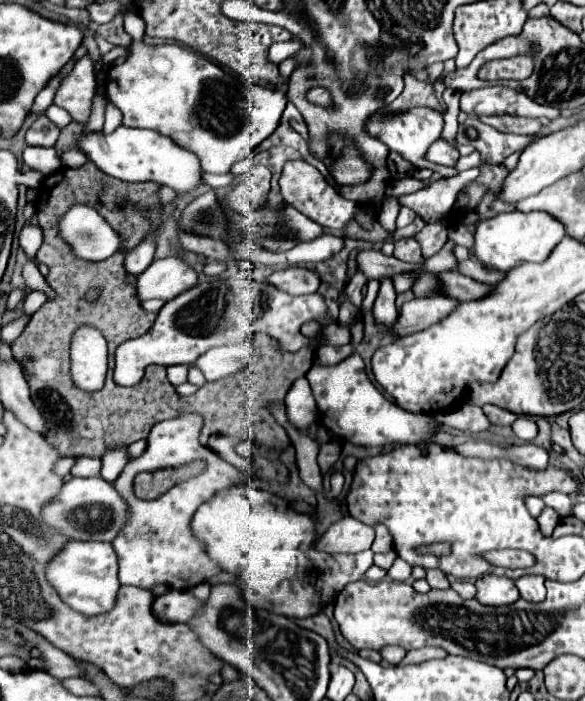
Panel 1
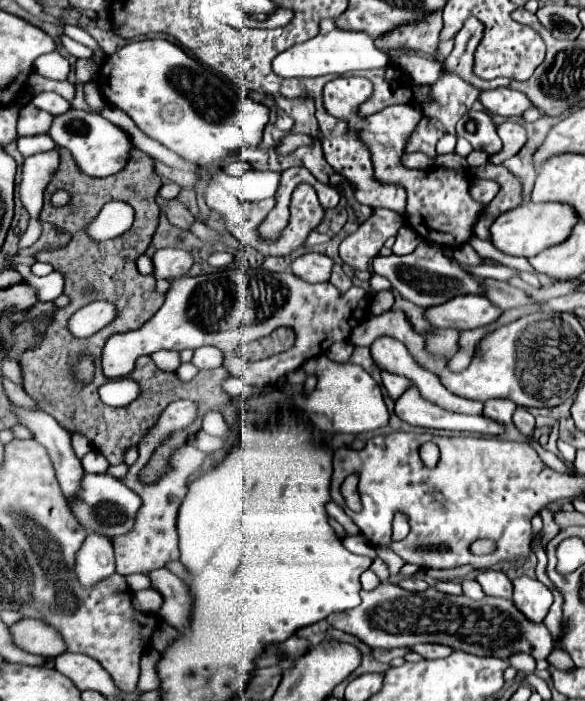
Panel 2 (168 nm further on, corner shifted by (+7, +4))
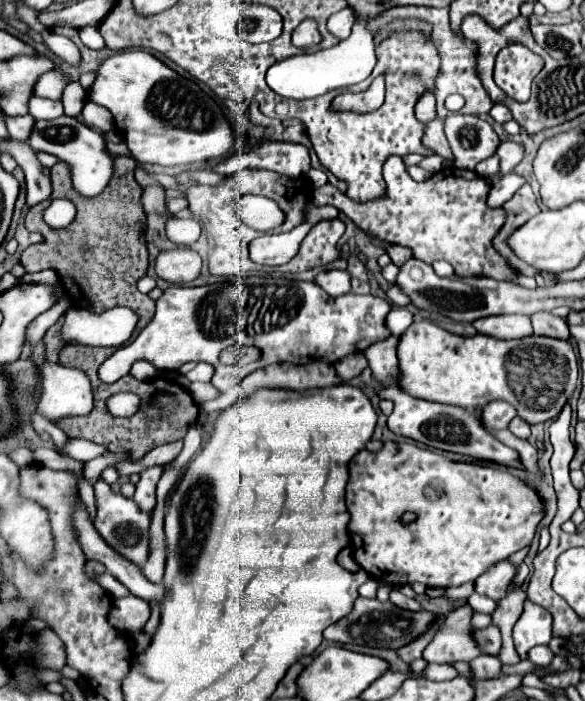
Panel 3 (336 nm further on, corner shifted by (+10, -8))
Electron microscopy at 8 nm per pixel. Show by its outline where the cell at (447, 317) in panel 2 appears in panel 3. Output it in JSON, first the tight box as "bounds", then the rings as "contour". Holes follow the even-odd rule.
{"bounds":[473,314,533,340],"contour":[[[505,314],[505,316],[489,316],[485,320],[473,322],[479,334],[487,334],[501,340],[517,340],[533,334],[531,318],[523,314]]]}

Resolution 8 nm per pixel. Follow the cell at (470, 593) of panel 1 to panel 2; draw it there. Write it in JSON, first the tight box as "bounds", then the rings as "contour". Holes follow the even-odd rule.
{"bounds":[462,578,484,600],"contour":[[[464,578],[462,580],[462,594],[468,596],[468,598],[472,598],[472,600],[480,600],[484,596],[480,584],[476,584],[474,578]]]}

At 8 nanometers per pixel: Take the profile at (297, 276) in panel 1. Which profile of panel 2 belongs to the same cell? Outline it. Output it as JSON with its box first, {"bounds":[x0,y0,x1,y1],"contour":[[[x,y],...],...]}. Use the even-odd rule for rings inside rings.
{"bounds":[290,254,334,282],"contour":[[[302,254],[294,258],[290,264],[290,272],[294,276],[300,276],[304,282],[324,282],[330,278],[334,262],[324,254]]]}

